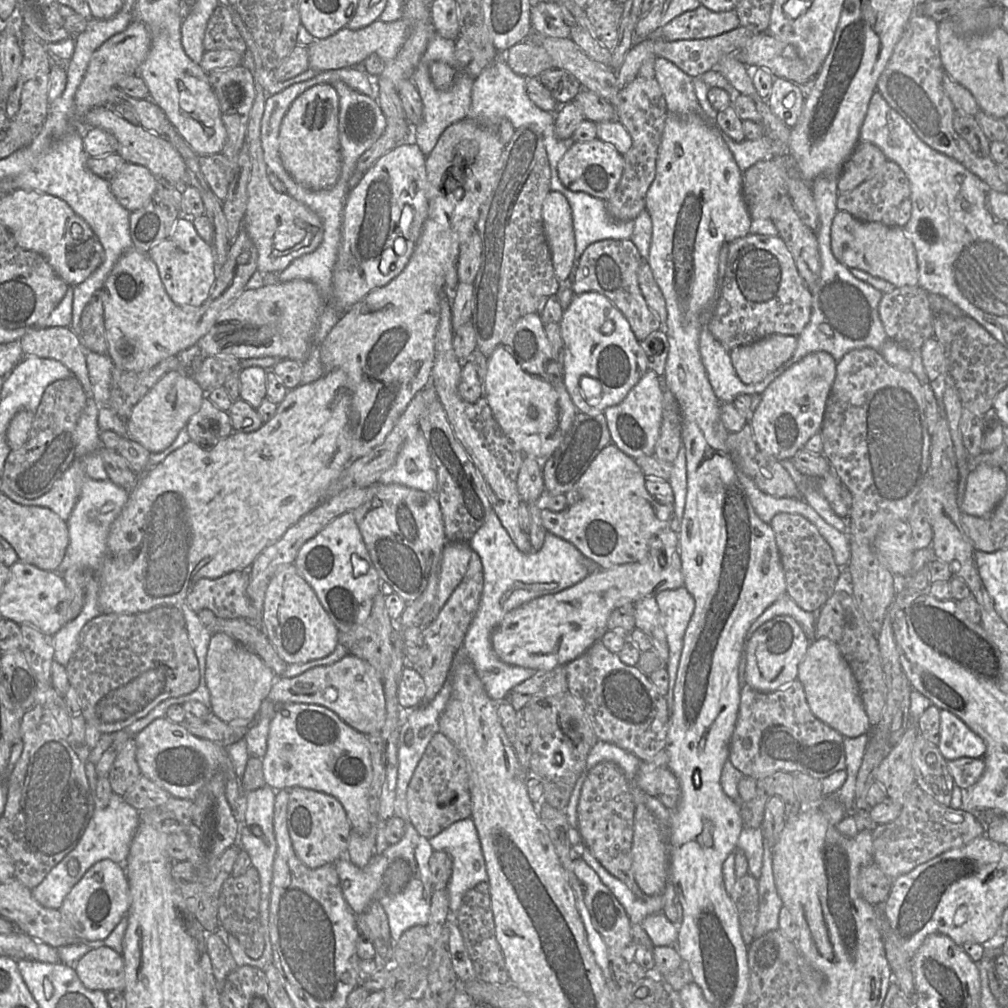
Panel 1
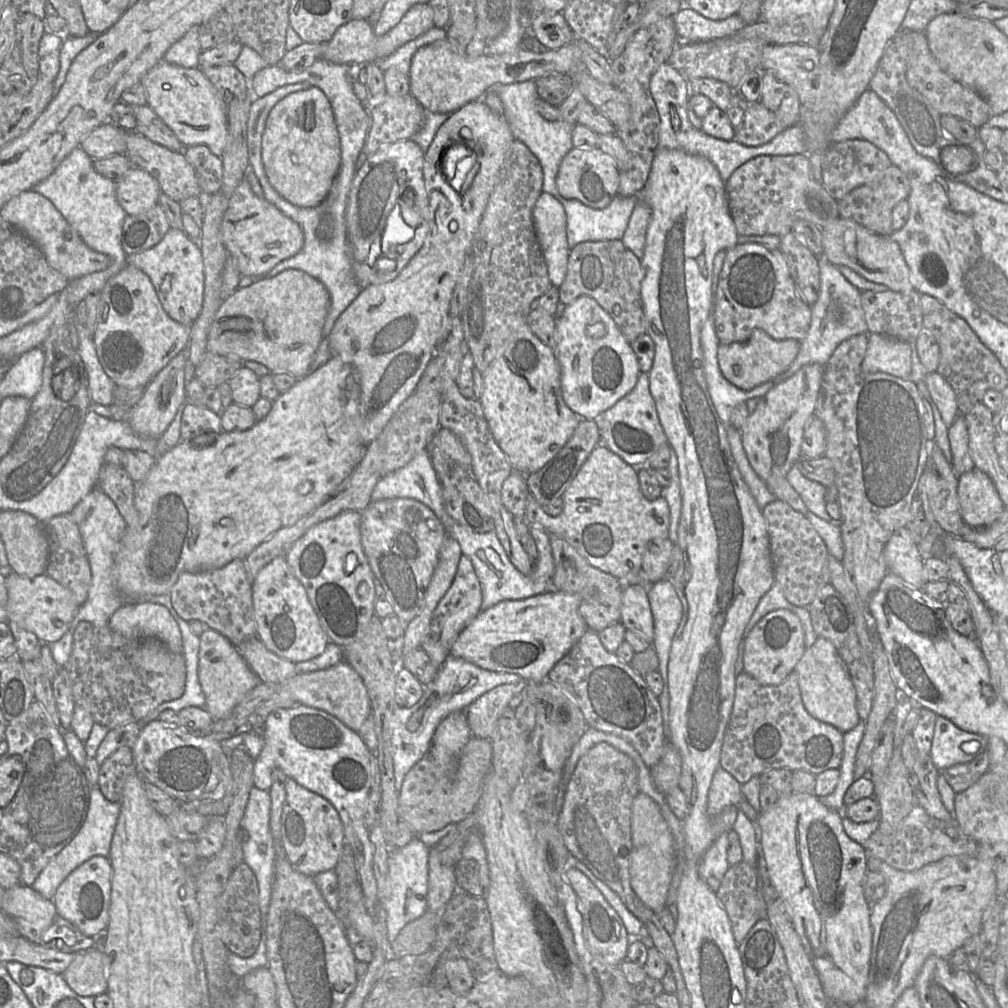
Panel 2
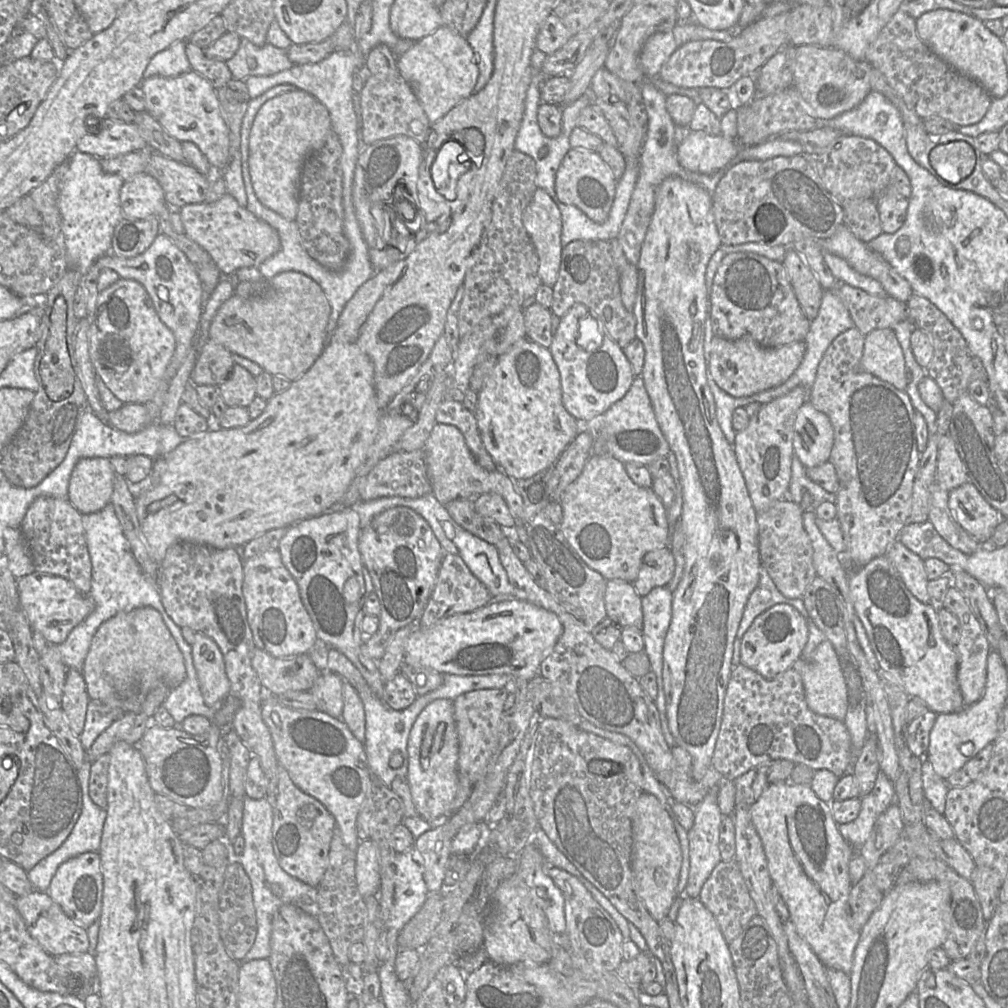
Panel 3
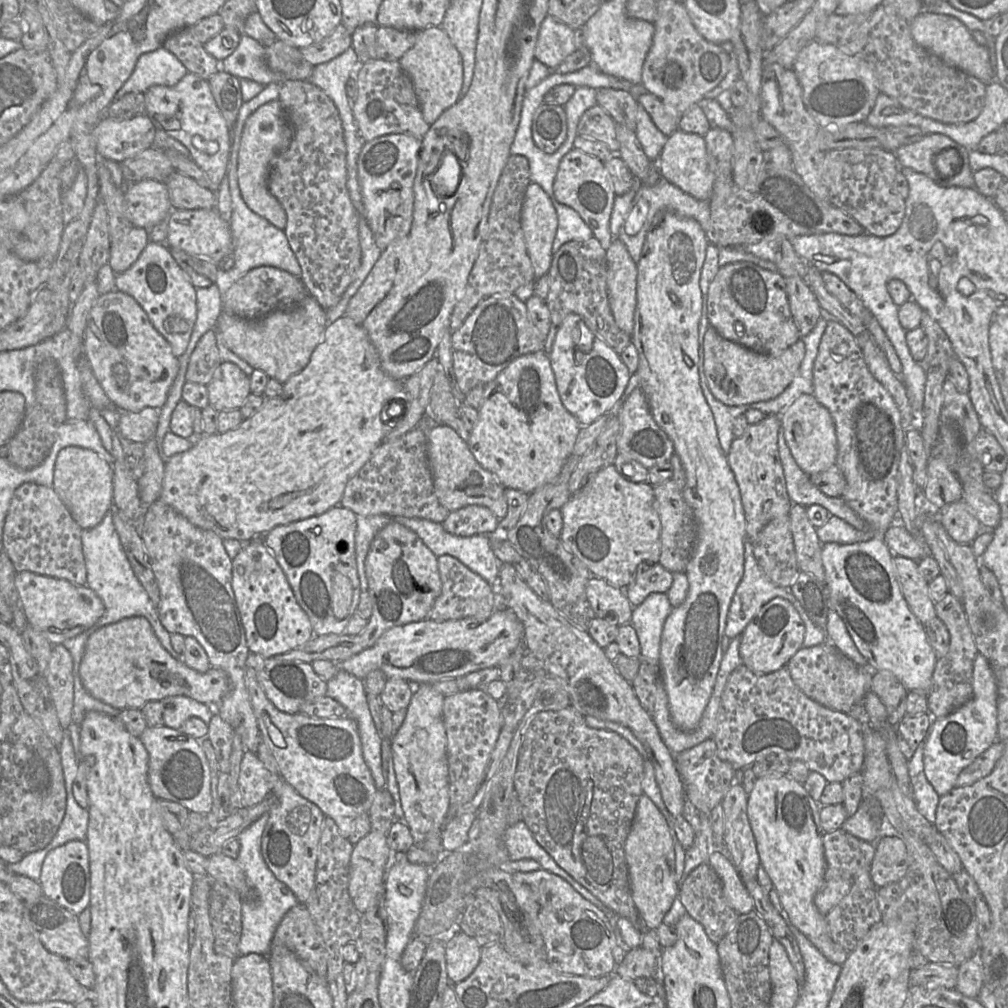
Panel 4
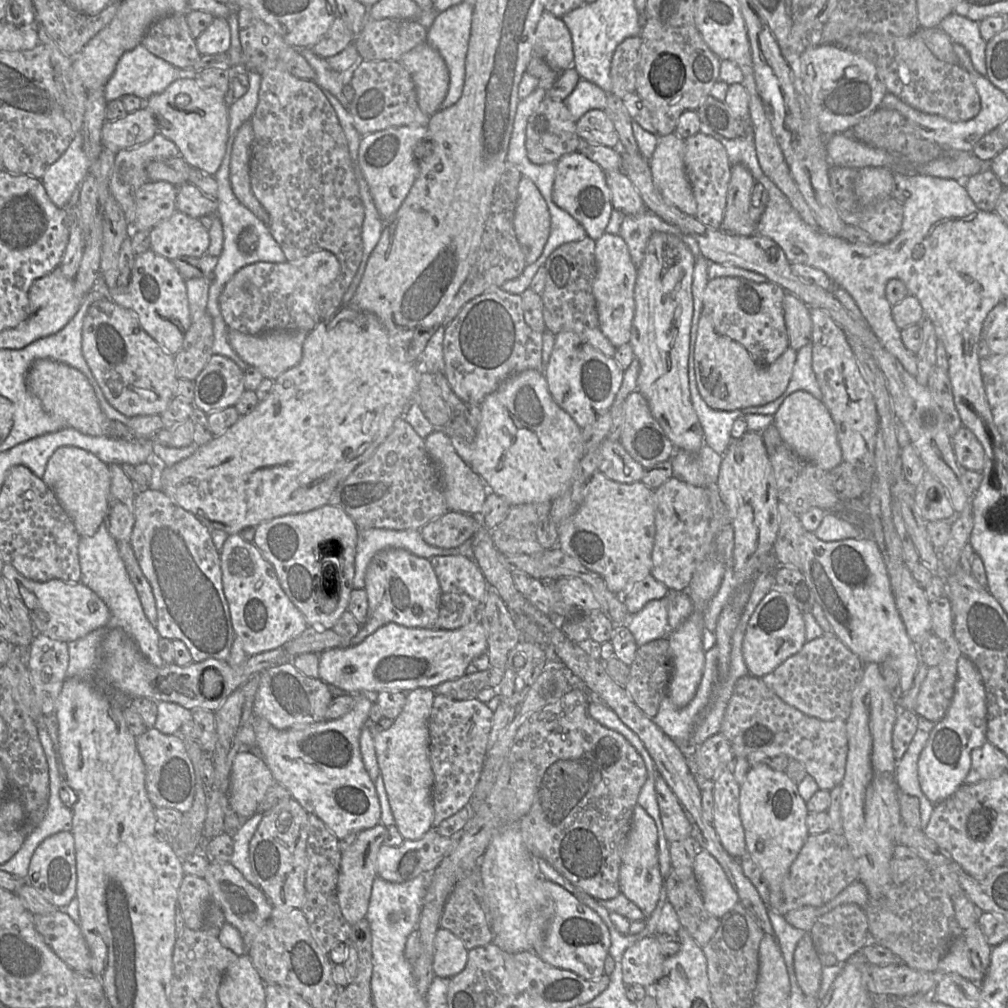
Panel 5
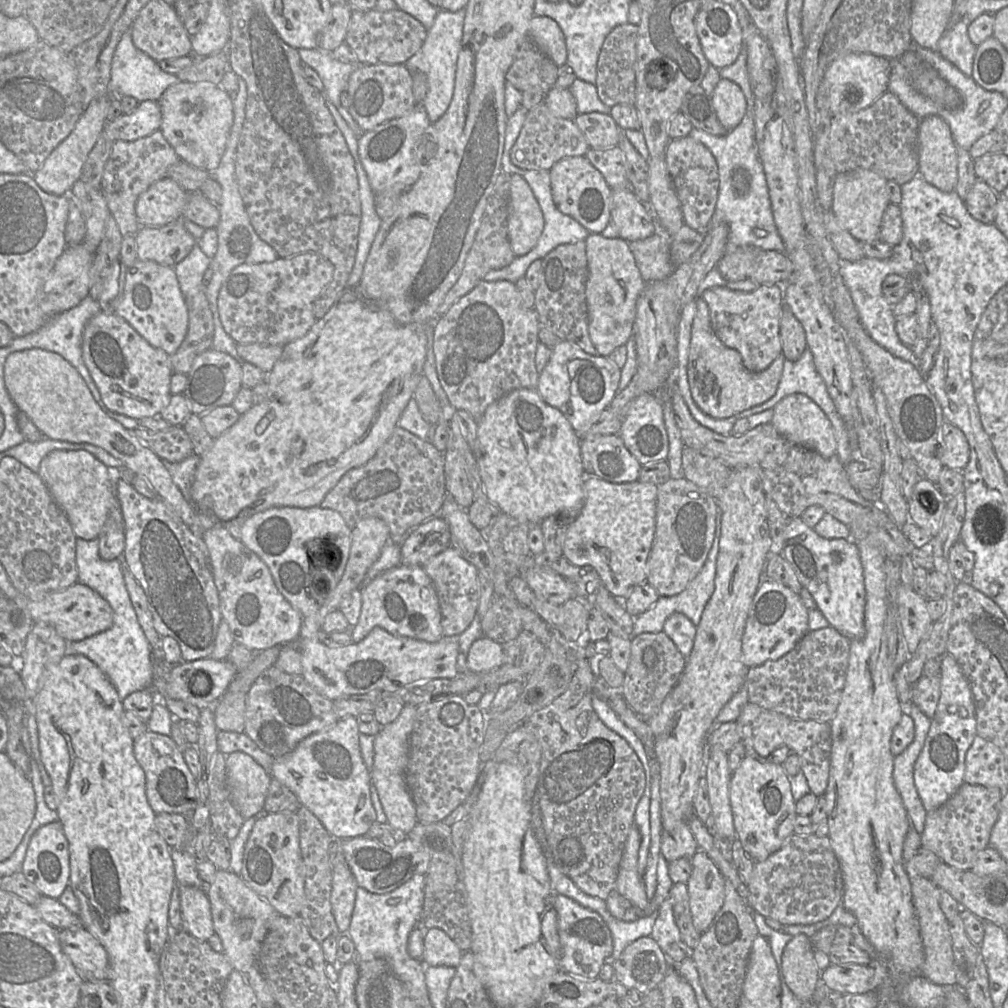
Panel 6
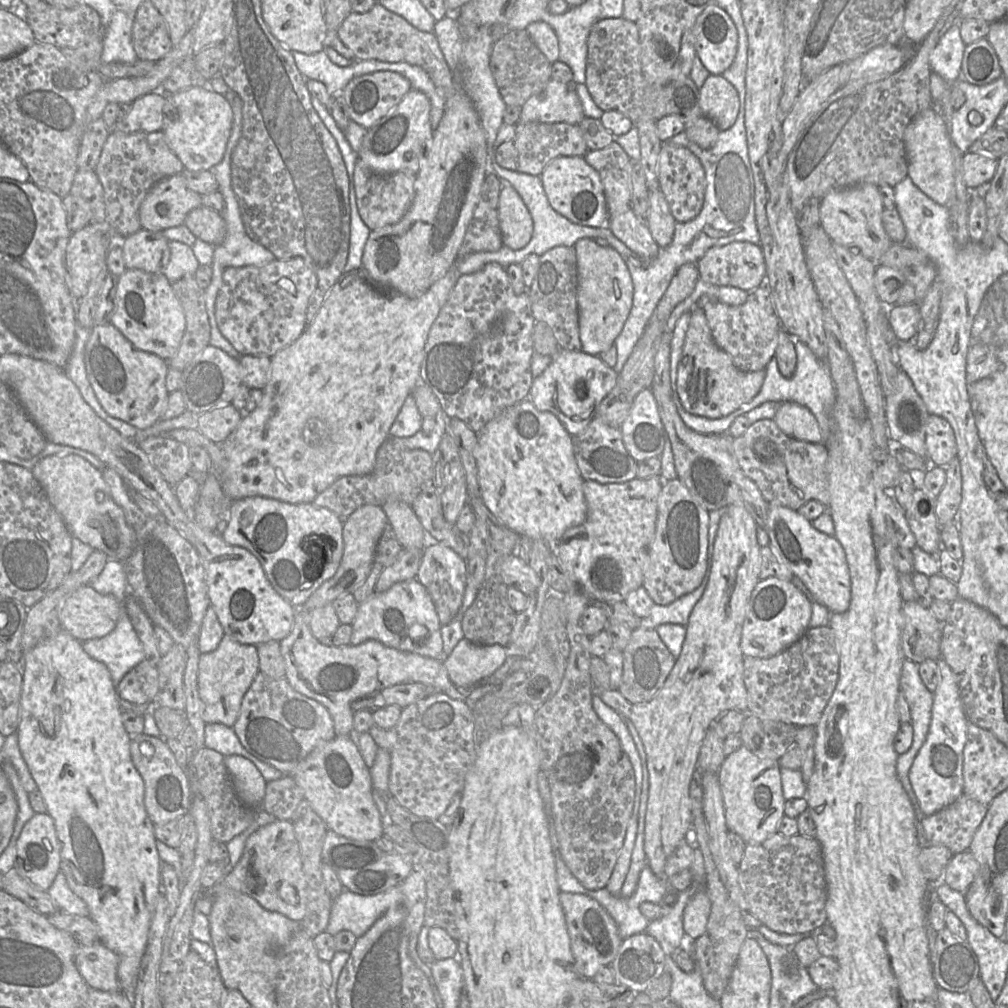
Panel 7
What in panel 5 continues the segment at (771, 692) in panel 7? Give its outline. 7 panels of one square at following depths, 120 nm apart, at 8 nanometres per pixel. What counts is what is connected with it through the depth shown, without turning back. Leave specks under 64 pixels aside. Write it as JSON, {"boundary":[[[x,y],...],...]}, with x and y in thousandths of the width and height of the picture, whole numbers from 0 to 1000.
{"boundary":[[[817,628],[800,636],[793,647],[755,674],[779,697],[802,710],[816,715],[839,715],[844,706],[845,688],[855,671],[856,662],[855,655],[827,628]]]}

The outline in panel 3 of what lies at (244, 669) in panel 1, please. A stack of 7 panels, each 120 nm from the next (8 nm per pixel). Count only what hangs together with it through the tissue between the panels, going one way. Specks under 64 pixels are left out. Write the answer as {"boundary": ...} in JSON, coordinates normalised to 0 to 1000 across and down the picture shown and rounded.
{"boundary":[[[194,627],[190,653],[203,698],[212,704],[217,703],[228,688],[228,676],[219,645],[211,634]]]}

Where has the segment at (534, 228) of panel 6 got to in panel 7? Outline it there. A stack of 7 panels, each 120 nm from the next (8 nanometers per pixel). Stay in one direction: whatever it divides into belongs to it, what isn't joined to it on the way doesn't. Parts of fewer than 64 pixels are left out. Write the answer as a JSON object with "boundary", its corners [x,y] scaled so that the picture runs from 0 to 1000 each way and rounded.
{"boundary":[[[499,182],[494,196],[494,219],[499,243],[515,248],[527,237],[527,213],[512,188]]]}

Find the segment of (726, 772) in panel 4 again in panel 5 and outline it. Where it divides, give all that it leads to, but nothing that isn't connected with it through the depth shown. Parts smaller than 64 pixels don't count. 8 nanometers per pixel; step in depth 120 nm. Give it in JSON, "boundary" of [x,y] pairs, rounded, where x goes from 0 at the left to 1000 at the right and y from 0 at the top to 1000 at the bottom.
{"boundary":[[[715,727],[703,731],[694,740],[689,741],[686,750],[680,751],[694,783],[697,775],[704,774],[708,777],[719,762],[726,765],[730,752],[724,736]]]}

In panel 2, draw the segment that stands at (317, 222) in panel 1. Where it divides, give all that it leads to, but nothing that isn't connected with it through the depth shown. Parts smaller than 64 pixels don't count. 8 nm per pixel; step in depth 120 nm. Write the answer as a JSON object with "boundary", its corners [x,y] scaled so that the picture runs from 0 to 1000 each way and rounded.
{"boundary":[[[244,178],[227,197],[219,234],[226,253],[235,259],[239,273],[249,275],[264,274],[277,260],[294,253],[302,243],[302,232],[297,222],[262,195],[255,194]]]}

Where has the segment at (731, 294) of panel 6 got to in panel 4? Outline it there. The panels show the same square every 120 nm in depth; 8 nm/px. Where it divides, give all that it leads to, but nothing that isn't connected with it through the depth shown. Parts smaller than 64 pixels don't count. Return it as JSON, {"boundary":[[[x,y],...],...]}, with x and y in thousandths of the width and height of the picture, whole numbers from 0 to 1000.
{"boundary":[[[728,260],[714,265],[702,288],[701,314],[704,323],[717,335],[754,351],[769,352],[780,347],[793,338],[795,332],[784,309],[779,278],[773,270],[744,260]]]}

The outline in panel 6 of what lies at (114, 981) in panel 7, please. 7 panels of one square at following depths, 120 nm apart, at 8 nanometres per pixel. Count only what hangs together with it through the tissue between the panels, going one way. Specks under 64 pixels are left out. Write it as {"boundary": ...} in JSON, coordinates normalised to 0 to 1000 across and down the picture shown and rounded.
{"boundary":[[[82,919],[59,922],[63,946],[86,973],[106,973],[108,950],[97,932]]]}

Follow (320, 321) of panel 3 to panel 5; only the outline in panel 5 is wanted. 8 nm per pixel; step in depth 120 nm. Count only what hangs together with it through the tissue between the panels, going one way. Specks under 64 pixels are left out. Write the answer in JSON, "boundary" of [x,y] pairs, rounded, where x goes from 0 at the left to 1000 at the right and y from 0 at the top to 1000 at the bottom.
{"boundary":[[[227,326],[226,335],[233,349],[262,374],[274,377],[300,356],[301,340],[306,330],[270,328],[247,332]]]}

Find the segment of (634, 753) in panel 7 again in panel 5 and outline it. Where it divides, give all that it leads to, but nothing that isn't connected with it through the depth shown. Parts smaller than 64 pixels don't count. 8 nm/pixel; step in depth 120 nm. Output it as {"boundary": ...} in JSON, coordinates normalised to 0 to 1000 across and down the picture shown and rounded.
{"boundary":[[[585,695],[583,707],[596,719],[618,729],[638,752],[642,763],[642,770],[649,770],[649,772],[651,772],[653,767],[650,763],[648,753],[644,749],[643,745],[637,738],[634,731],[615,714],[608,704],[596,695]]]}

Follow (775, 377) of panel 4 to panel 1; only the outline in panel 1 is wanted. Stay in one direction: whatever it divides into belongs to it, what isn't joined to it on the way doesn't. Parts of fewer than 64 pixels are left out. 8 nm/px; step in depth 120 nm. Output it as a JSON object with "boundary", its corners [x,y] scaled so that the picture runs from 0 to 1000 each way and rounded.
{"boundary":[[[766,331],[723,347],[733,376],[741,382],[756,378],[782,358],[791,344],[791,333]]]}

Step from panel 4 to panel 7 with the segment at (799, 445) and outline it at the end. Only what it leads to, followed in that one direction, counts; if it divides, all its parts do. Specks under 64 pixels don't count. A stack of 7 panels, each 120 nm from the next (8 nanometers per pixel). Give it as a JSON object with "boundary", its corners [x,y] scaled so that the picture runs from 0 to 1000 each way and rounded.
{"boundary":[[[775,400],[767,417],[783,434],[804,439],[817,439],[811,416],[802,405],[792,400]]]}

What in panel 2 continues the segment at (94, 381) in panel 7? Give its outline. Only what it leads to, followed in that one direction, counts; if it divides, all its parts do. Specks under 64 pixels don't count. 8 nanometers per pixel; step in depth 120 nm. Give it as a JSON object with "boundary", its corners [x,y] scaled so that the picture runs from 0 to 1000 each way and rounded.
{"boundary":[[[126,262],[100,289],[92,338],[100,363],[115,383],[146,383],[177,350],[186,345],[188,335],[188,324],[166,312],[150,277],[138,266]]]}

